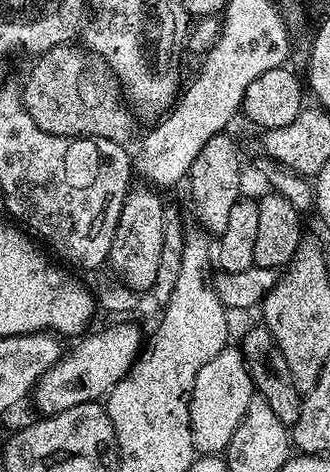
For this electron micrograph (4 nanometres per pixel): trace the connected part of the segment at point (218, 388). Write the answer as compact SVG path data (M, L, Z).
M239 346L224 347L218 357L198 369L188 408L192 443L200 455L220 455L227 452L230 437L234 437L238 421L246 417L246 409L250 406L253 394L252 378Z

